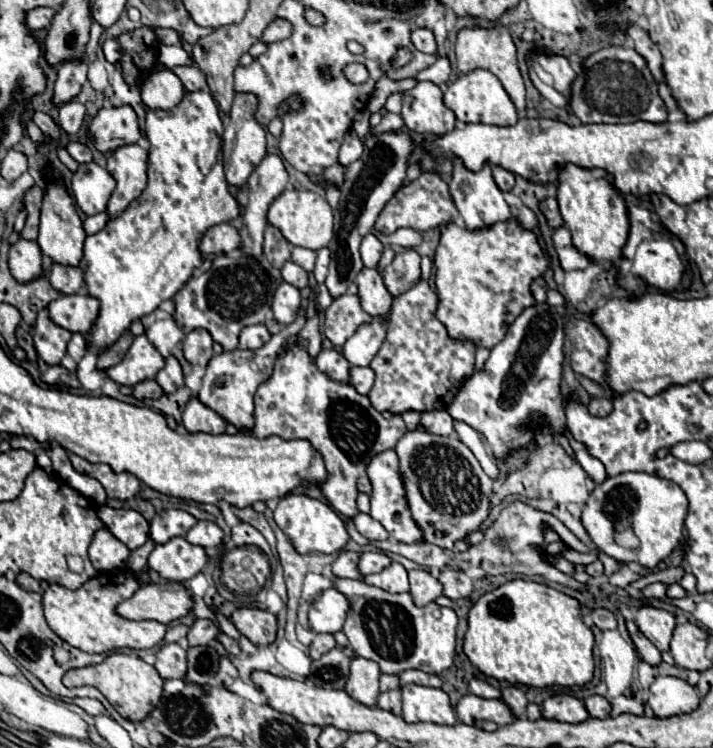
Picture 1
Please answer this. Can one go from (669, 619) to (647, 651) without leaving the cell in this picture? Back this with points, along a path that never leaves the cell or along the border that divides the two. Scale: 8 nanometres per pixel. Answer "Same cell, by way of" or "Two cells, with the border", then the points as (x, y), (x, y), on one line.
Two cells, with the border (634, 620), (635, 624), (637, 625), (637, 628), (639, 628), (639, 630), (643, 633), (643, 636), (646, 636), (662, 652)

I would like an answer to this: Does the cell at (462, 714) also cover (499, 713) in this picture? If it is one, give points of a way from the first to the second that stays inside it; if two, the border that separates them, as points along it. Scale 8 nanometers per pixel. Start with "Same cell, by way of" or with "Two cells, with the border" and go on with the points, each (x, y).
Same cell, by way of (473, 708), (483, 714)

